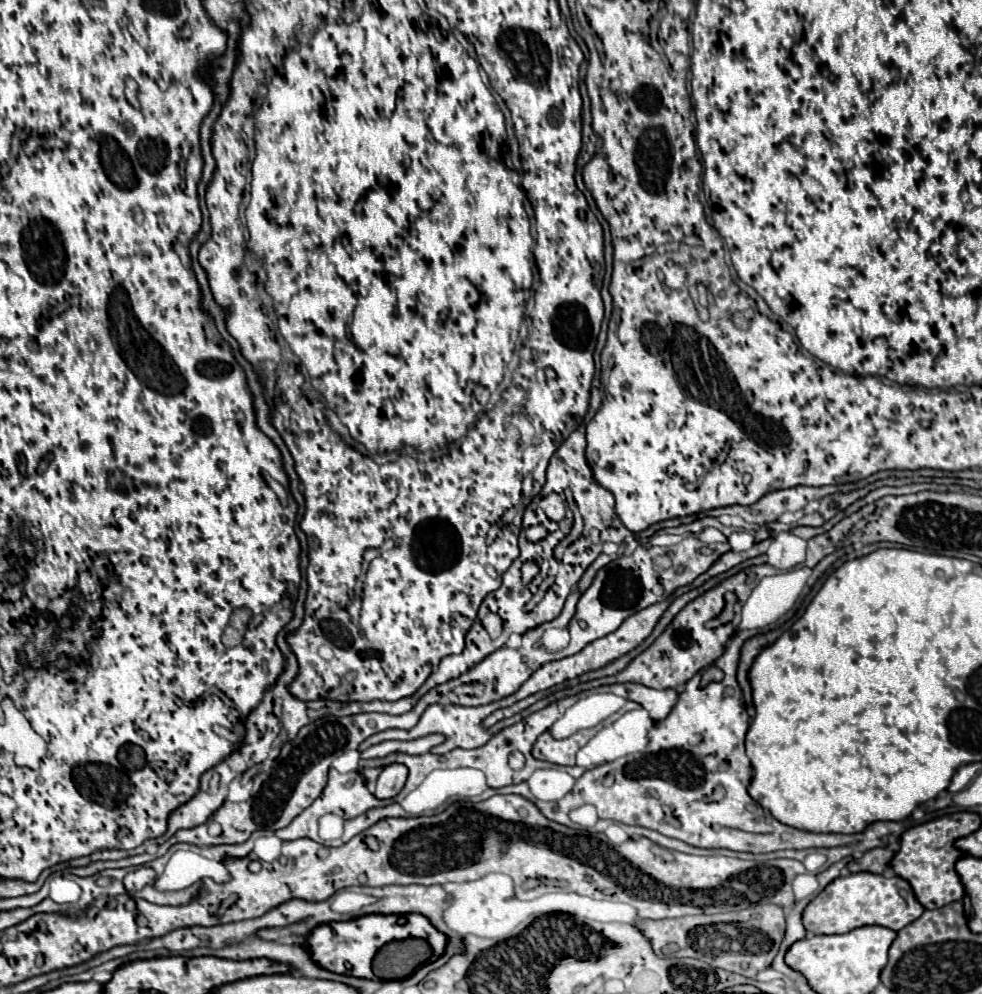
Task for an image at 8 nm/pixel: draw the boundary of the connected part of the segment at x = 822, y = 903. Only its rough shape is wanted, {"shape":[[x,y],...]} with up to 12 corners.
{"shape":[[839,876],[803,910],[813,934],[877,924],[923,914],[899,876]]}

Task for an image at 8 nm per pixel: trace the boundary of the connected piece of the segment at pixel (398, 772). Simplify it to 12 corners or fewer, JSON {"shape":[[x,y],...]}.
{"shape":[[385,766],[375,796],[397,796],[407,780],[407,766]]}

